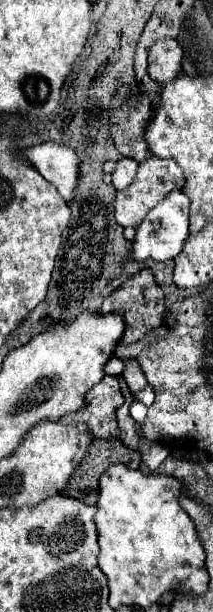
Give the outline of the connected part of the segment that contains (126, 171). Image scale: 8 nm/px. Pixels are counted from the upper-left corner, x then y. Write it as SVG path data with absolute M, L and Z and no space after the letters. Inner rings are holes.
M122 157L122 159L118 161L116 171L112 173L112 183L114 183L114 187L116 187L118 191L120 191L120 189L126 189L126 187L134 181L136 169L138 169L138 163L136 163L134 159Z

